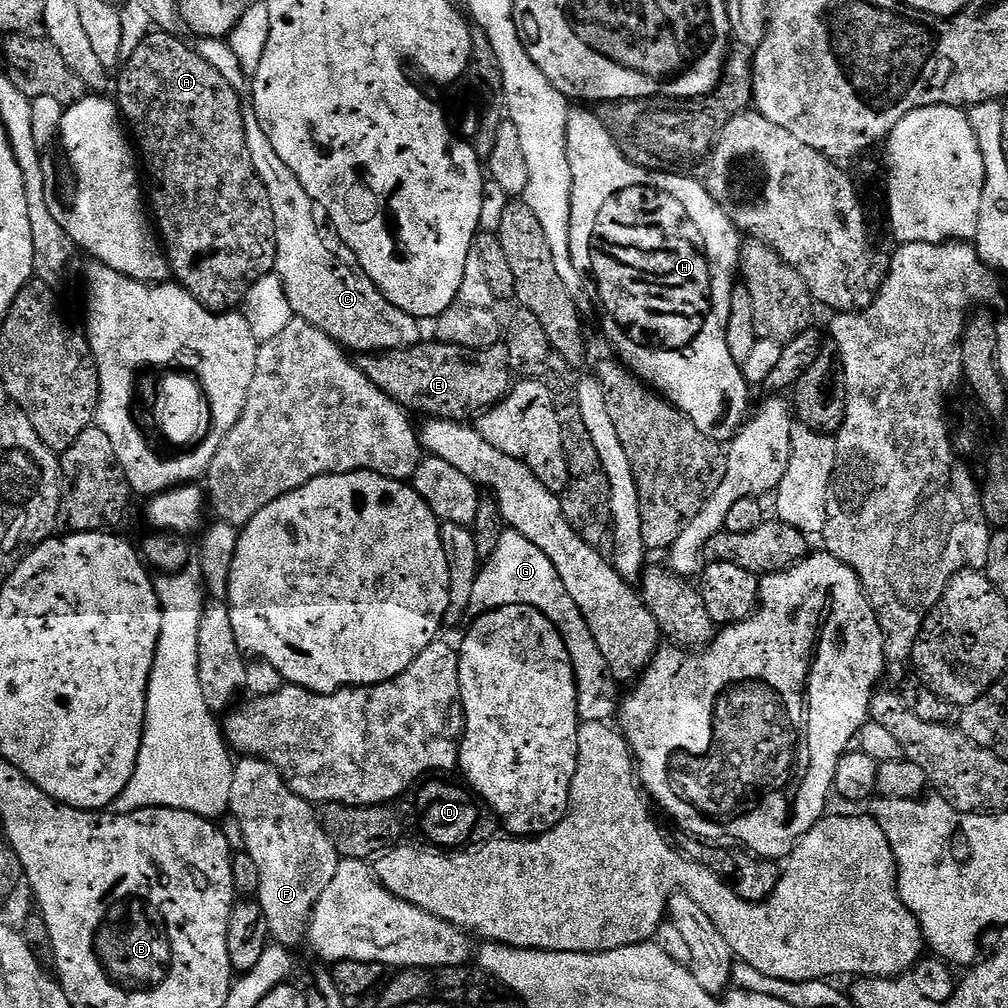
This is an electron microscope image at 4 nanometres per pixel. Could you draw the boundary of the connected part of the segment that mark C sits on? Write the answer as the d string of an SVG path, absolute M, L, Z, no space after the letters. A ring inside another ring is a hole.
M251 110L244 113L244 133L250 162L262 186L266 186L266 194L270 194L270 210L274 210L276 227L274 272L282 282L286 298L290 300L293 317L310 322L341 348L356 354L389 352L395 348L412 348L421 343L421 321L391 304L364 273L356 261L356 255L345 244L324 233L326 224L318 215L316 201L306 194L302 182L298 182L290 166L278 158L256 113Z

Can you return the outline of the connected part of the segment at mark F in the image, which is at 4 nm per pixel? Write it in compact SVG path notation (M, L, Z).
M244 758L235 765L228 806L231 815L236 816L241 823L242 834L245 836L244 852L254 860L254 865L258 866L258 903L266 914L271 939L280 946L293 946L292 944L298 943L299 940L301 943L308 934L312 907L316 905L318 898L322 898L342 859L336 853L334 842L330 842L326 834L323 819L311 802L303 800L290 790L290 786L273 764L259 758Z

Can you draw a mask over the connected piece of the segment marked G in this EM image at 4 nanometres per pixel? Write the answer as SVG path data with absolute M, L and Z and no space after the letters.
M505 530L498 542L498 548L493 556L476 573L474 591L470 593L470 606L467 615L475 618L485 616L506 606L525 604L536 608L562 634L566 642L566 650L572 659L572 669L576 675L576 693L578 694L578 714L583 722L608 722L617 715L618 685L612 679L606 660L598 650L590 627L586 624L582 613L567 594L554 563L534 543L528 541L522 534Z

